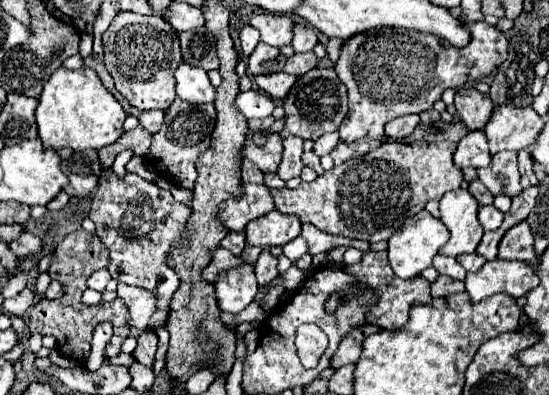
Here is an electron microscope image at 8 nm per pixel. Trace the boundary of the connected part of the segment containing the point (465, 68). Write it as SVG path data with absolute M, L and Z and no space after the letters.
M464 20L462 24L470 30L470 42L462 50L446 46L446 42L434 38L434 34L418 34L416 30L368 30L344 42L340 58L334 64L338 78L348 88L350 100L348 118L340 126L340 140L350 144L362 136L382 138L386 122L404 114L430 110L446 88L458 88L454 106L462 122L466 122L470 130L482 130L494 112L494 104L488 94L460 86L496 70L508 56L508 40L496 26L482 20Z

